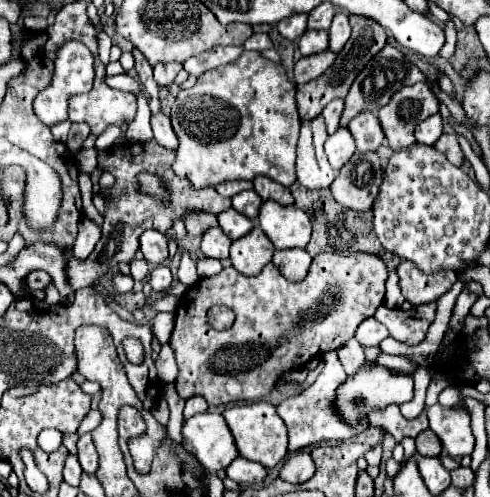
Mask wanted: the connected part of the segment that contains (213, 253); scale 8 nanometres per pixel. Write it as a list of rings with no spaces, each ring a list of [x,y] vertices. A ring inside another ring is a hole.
[[[214,227],[210,231],[206,231],[206,235],[202,237],[202,253],[206,257],[212,257],[212,259],[218,259],[218,261],[224,261],[228,259],[228,249],[230,249],[230,239],[226,239],[226,235],[222,235],[222,229],[220,227]]]

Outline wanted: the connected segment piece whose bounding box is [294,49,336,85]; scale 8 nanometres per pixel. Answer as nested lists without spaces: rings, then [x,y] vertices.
[[[322,51],[318,55],[310,55],[310,57],[302,57],[296,65],[294,65],[294,81],[298,85],[308,83],[312,79],[318,79],[320,75],[326,73],[326,69],[330,69],[336,61],[336,53]]]

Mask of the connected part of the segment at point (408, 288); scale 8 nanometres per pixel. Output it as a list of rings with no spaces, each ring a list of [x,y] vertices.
[[[402,261],[396,273],[400,277],[402,295],[412,305],[436,301],[458,281],[458,275],[454,271],[446,271],[446,275],[422,275],[422,271],[418,271],[410,261]]]

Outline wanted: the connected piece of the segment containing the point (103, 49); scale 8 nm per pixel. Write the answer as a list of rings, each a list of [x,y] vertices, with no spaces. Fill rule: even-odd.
[[[98,33],[98,41],[100,41],[100,45],[98,45],[100,59],[108,65],[108,63],[110,63],[110,61],[108,61],[108,57],[110,57],[110,47],[112,47],[112,41],[110,41],[110,37],[108,37],[106,33]]]

